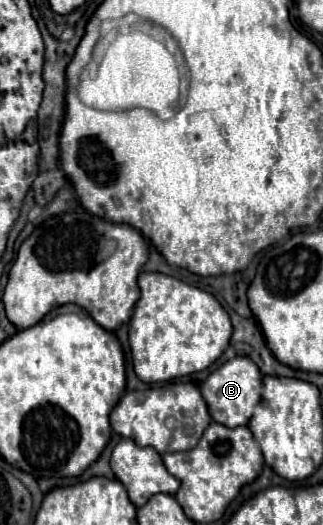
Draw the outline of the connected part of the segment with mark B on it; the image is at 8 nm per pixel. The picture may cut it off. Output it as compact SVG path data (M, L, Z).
M234 357L234 359L226 361L222 367L218 367L214 373L210 373L210 377L200 387L200 393L202 393L204 401L208 403L208 411L210 411L212 419L216 423L234 427L234 425L248 423L252 409L258 403L260 389L262 389L262 373L256 367L256 363L248 357Z

